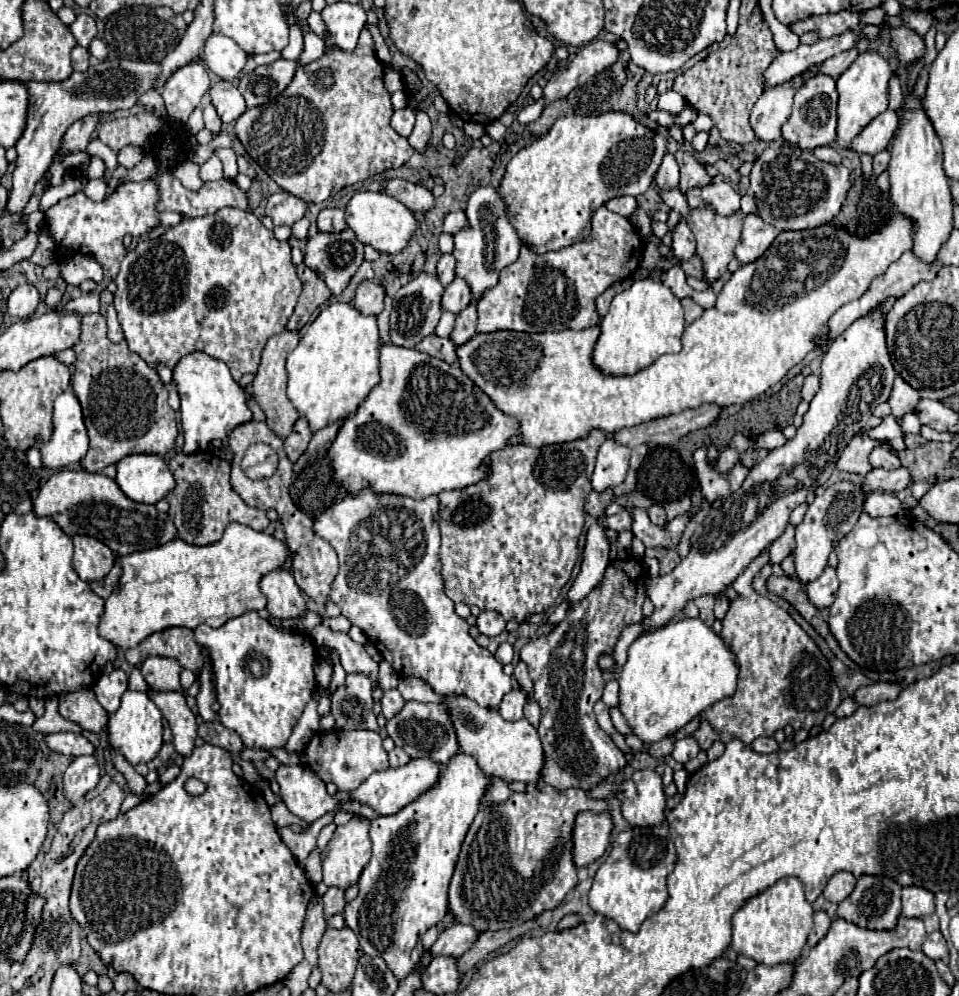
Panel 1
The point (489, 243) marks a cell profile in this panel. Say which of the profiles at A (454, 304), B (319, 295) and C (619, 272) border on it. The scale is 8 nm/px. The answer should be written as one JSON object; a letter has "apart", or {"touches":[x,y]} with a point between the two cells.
{"A":{"touches":[467,284]},"B":"apart","C":{"touches":[500,273]}}

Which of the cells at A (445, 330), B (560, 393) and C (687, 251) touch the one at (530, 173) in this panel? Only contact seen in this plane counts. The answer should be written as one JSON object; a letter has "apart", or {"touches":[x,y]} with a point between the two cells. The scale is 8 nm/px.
{"A":"apart","B":"apart","C":"apart"}

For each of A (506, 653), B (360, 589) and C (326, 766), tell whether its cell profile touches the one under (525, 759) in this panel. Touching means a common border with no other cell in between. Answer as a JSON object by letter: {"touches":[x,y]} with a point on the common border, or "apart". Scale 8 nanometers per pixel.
{"A":"apart","B":{"touches":[471,699]},"C":"apart"}

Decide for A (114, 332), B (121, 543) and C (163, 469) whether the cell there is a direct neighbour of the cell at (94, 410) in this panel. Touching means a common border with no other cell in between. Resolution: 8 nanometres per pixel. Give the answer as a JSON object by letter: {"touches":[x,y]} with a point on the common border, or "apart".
{"A":{"touches":[107,336]},"B":{"touches":[92,471]},"C":{"touches":[140,453]}}

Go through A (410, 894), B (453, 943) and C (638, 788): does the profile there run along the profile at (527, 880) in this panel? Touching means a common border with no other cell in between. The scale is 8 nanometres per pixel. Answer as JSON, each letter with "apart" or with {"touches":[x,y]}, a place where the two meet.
{"A":{"touches":[457,860]},"B":{"touches":[469,924]},"C":{"touches":[597,799]}}

